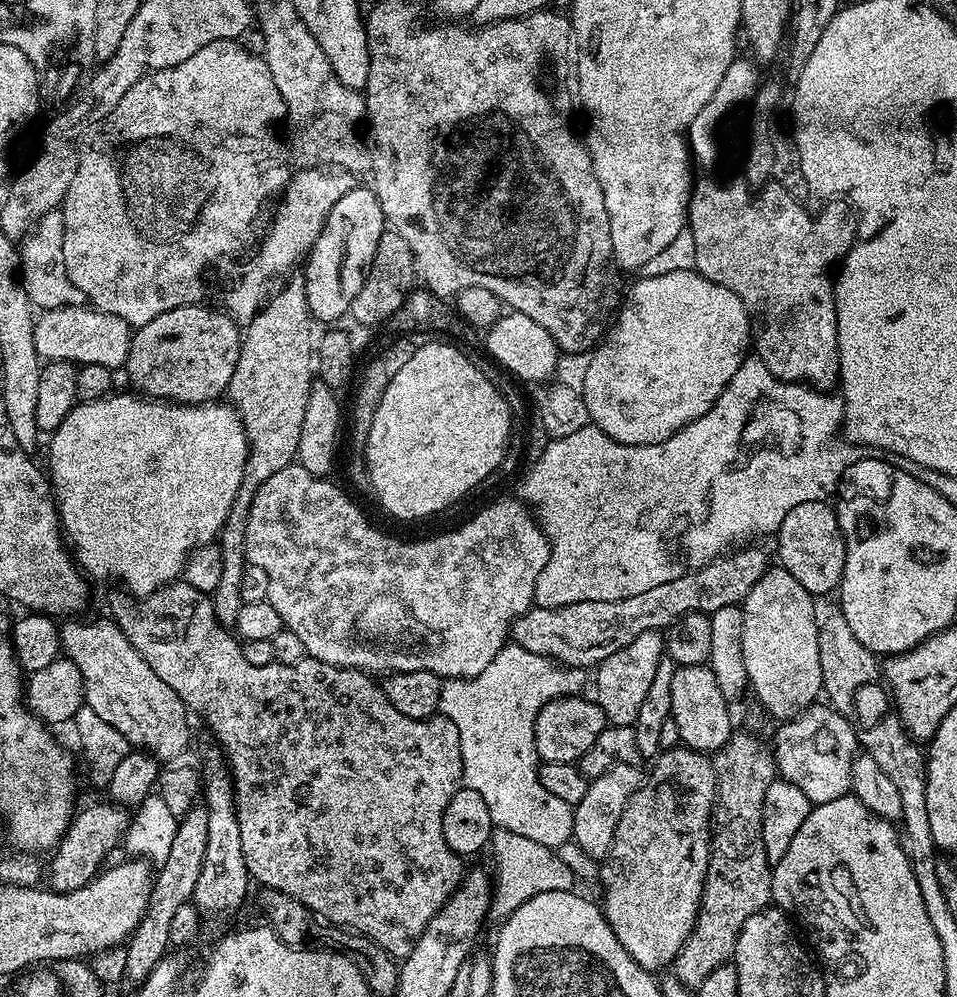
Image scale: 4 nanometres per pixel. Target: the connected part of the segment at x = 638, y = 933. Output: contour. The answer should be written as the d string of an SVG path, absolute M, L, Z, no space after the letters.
M677 746L661 751L660 755L655 757L652 773L647 773L646 779L640 785L640 789L630 798L626 810L622 810L622 818L618 820L618 830L614 830L614 842L608 855L603 857L600 868L600 884L604 887L604 900L602 899L602 911L608 924L614 930L618 942L642 966L647 972L653 974L659 973L659 968L664 968L673 963L676 955L682 950L684 943L690 938L694 930L694 922L697 914L700 913L700 899L704 893L704 879L708 869L708 859L712 853L712 830L714 827L714 809L716 807L716 768L712 765L711 759L703 752L696 752L693 748Z

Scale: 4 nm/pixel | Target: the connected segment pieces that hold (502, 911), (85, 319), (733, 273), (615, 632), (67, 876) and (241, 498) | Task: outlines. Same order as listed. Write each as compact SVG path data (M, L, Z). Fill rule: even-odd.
M495 827L489 840L490 852L494 854L496 872L494 871L493 900L487 910L485 921L499 925L522 904L540 893L569 891L575 887L574 872L557 856L553 849L533 842L522 834L511 833L505 828Z
M84 304L49 308L41 316L44 317L36 320L34 330L34 346L41 361L64 360L77 366L97 364L113 370L123 369L127 365L134 329L122 318Z
M737 178L729 184L711 184L704 180L692 189L692 196L688 199L688 214L686 217L687 231L694 238L694 258L696 259L695 271L706 277L718 286L726 286L726 290L734 290L738 298L742 298L744 308L750 317L752 325L752 340L754 341L755 355L774 374L778 380L785 380L787 384L806 384L817 390L832 390L837 387L840 379L840 351L838 350L838 326L836 325L836 293L834 291L834 265L843 261L856 241L856 226L858 217L849 201L844 198L832 198L828 205L812 217L807 212L805 205L796 200L783 188L782 185L769 182L759 189L756 197L752 197L753 189L747 180Z
M739 548L717 556L706 566L691 569L682 574L682 578L674 578L674 582L662 582L662 586L653 586L642 594L634 594L634 598L622 598L614 602L574 602L561 608L533 606L512 622L511 639L518 646L539 656L547 656L549 660L563 664L565 668L595 669L596 665L610 658L610 654L622 650L622 646L630 646L630 642L634 642L638 634L646 634L646 630L655 632L666 630L675 620L682 618L682 614L691 612L710 614L714 610L722 610L722 606L743 605L746 594L754 590L754 582L758 582L762 574L768 571L770 561L760 548Z
M115 802L92 804L75 813L60 843L51 853L52 861L46 864L46 884L53 892L73 892L90 882L101 871L104 859L112 847L121 843L128 831L129 817L125 809Z
M300 274L289 275L287 279L285 279L283 283L281 283L279 287L273 291L272 295L268 297L268 303L261 308L260 313L256 315L253 320L247 321L246 327L243 329L242 339L240 342L238 366L234 366L234 374L228 383L228 390L226 393L227 399L234 405L237 414L240 416L244 432L248 435L248 457L246 458L246 466L244 467L244 473L242 474L242 486L238 486L238 494L234 498L234 506L230 508L230 514L226 516L224 529L220 531L218 537L218 547L222 554L222 582L218 582L216 591L211 593L212 605L214 606L214 612L218 618L218 622L222 627L229 630L235 629L236 623L238 622L238 610L242 608L246 599L245 593L240 593L240 587L244 584L244 568L246 569L246 534L244 531L246 530L246 522L248 521L248 515L250 514L250 506L254 502L254 494L258 494L258 490L262 486L262 482L266 482L266 478L270 478L270 474L278 474L278 470L282 470L287 464L291 464L297 459L296 451L298 450L302 418L305 417L307 399L310 398L311 388L314 383L314 336L312 340L312 327L314 327L314 321L310 306L306 302L306 286L304 285L304 277Z

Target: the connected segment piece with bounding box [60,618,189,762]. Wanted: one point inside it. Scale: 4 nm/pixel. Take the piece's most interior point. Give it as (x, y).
(119, 686)

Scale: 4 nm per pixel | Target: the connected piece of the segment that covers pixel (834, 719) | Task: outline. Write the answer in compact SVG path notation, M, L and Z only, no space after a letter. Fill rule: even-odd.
M827 703L815 705L816 720L797 718L790 726L780 726L776 732L774 755L776 771L789 780L812 805L825 804L834 798L849 795L852 786L852 757L858 752L858 732L852 729L849 717L835 712Z

